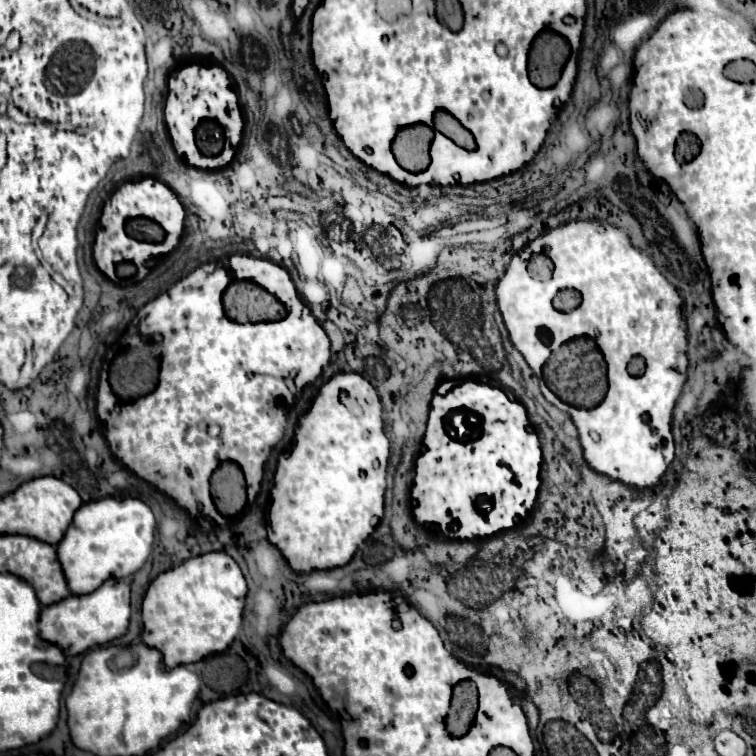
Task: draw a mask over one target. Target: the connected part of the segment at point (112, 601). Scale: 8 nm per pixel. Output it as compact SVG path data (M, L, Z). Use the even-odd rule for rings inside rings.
M110 578L94 590L92 594L68 598L44 606L40 614L40 636L56 646L60 646L68 656L82 654L94 646L106 644L114 638L120 638L128 632L130 624L130 580L128 578Z

